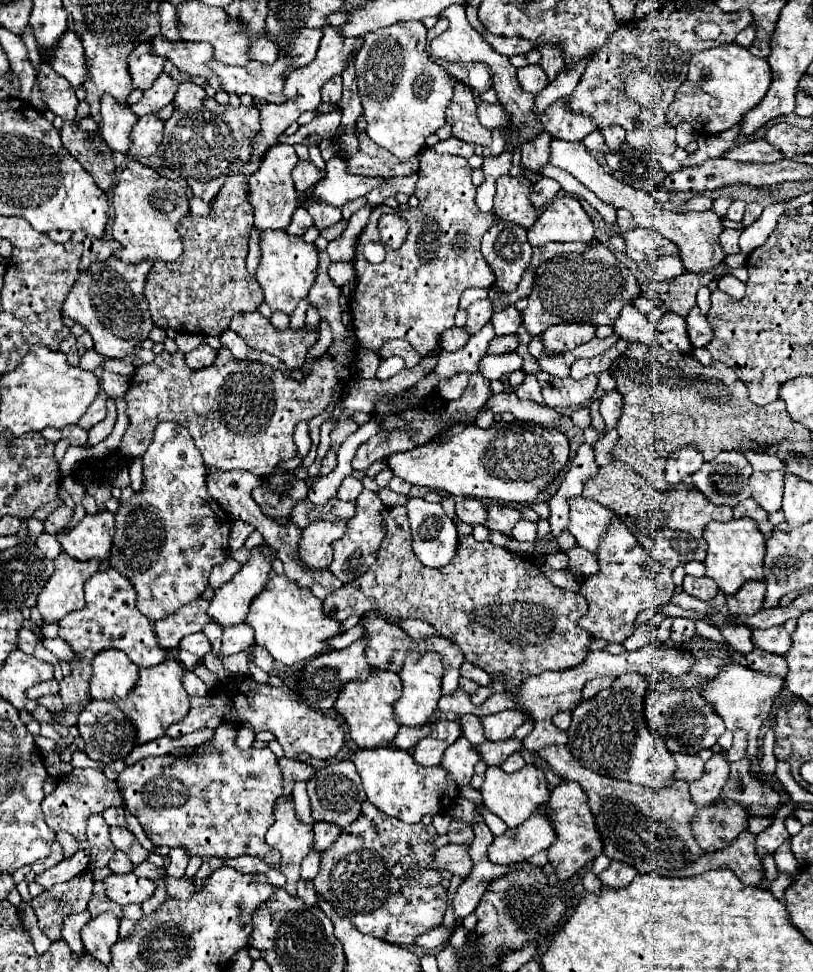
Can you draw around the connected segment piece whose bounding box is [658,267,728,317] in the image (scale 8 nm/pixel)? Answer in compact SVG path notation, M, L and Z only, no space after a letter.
M726 267L714 269L711 272L682 273L680 277L666 279L658 285L658 297L662 305L670 311L674 311L680 317L686 317L688 311L696 305L696 291L700 285L710 283L712 279L720 280L728 274Z

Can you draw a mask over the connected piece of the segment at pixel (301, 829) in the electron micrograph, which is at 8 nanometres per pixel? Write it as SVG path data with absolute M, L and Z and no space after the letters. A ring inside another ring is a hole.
M280 797L274 809L274 825L266 833L266 843L282 853L280 871L286 875L286 891L296 895L296 883L300 879L300 863L312 851L312 827L300 823L294 811L294 799Z

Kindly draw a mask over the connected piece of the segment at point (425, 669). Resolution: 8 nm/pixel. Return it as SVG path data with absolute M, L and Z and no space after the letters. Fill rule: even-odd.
M408 653L404 667L400 671L402 679L402 697L394 703L394 715L400 725L406 727L420 727L428 721L428 717L434 713L438 699L440 699L440 679L442 679L442 661L440 655L436 653L426 653L426 655L416 655Z

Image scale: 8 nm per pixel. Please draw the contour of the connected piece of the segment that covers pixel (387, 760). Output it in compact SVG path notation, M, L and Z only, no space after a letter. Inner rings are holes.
M354 749L346 755L346 761L352 761L356 765L368 801L386 815L398 817L404 823L420 823L424 815L446 813L458 799L458 787L448 775L444 775L446 771L442 771L442 767L420 767L404 749Z

